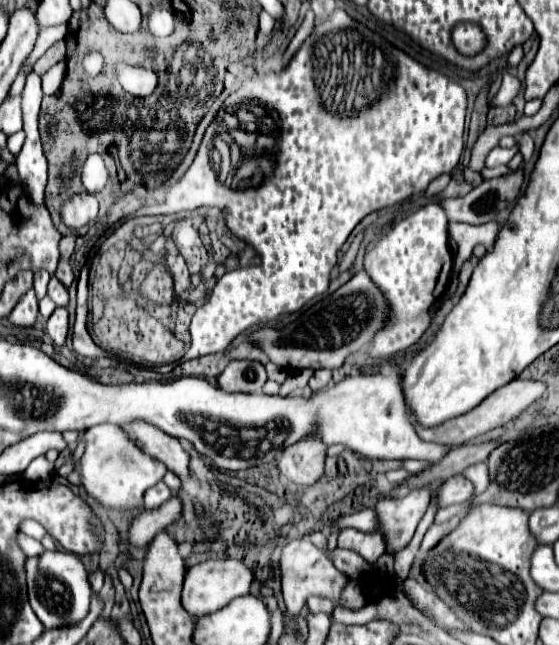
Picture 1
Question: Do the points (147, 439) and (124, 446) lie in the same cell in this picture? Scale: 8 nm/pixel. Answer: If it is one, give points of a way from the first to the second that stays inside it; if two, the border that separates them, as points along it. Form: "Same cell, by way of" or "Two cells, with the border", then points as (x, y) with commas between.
Two cells, with the border (122, 427), (123, 430), (129, 433), (129, 436), (135, 441), (135, 444), (138, 444), (138, 447), (143, 452), (149, 453), (149, 456), (154, 458)

